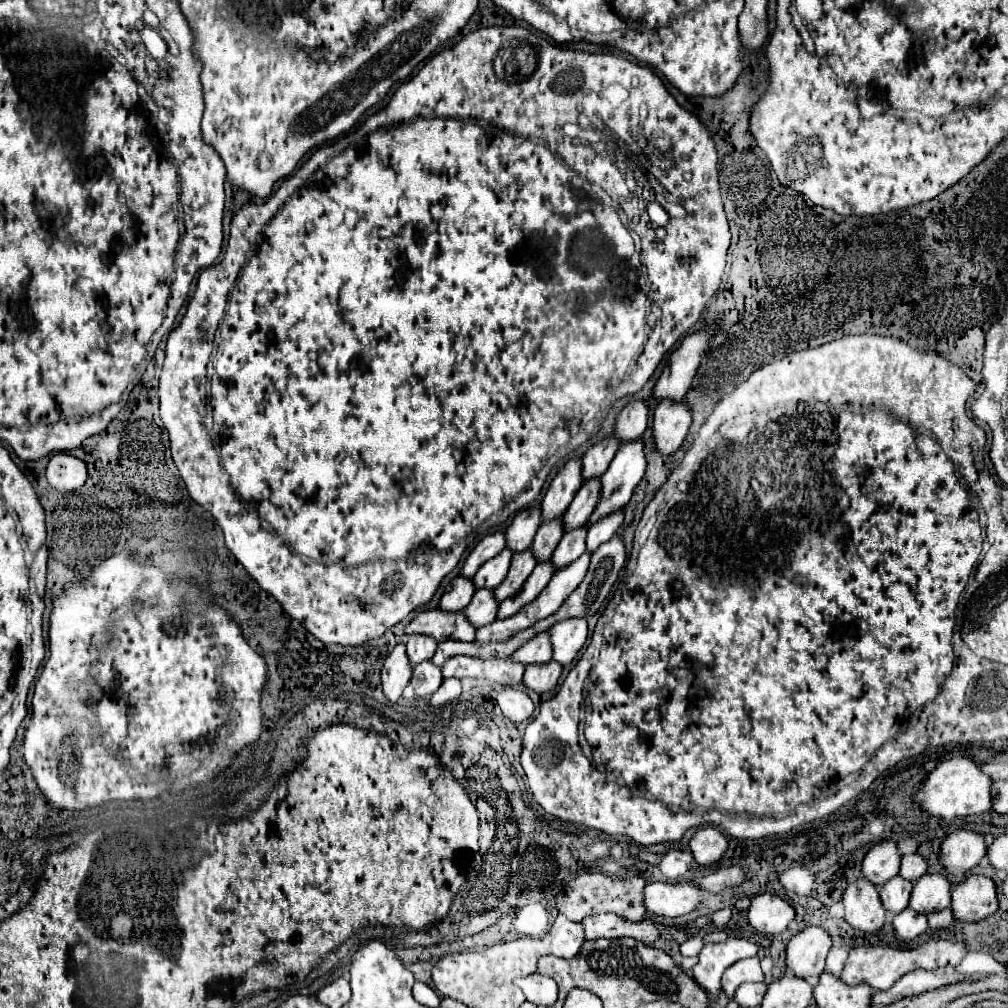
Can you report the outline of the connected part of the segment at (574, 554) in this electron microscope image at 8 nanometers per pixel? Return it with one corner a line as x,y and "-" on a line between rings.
585,526
577,528
577,530
571,530
567,532
559,546
555,548
553,556
551,556
551,562
553,562
553,568
555,570
561,570
563,566
569,566
571,562
575,562
583,552
585,552

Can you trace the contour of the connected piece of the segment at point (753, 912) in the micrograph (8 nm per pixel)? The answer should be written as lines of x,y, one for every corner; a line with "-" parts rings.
775,894
755,896
747,914
749,924
761,934
779,934
787,930
789,922
795,918
793,906

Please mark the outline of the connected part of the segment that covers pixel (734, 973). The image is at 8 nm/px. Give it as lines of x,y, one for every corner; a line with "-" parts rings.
745,958
729,966
723,974
723,991
729,998
733,998
735,990
743,982
763,982
763,972
759,966
759,958

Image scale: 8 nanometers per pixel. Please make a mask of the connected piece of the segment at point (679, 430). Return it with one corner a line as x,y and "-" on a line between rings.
661,400
653,412
653,438
659,454
673,454
687,436
691,426
691,412
683,402

